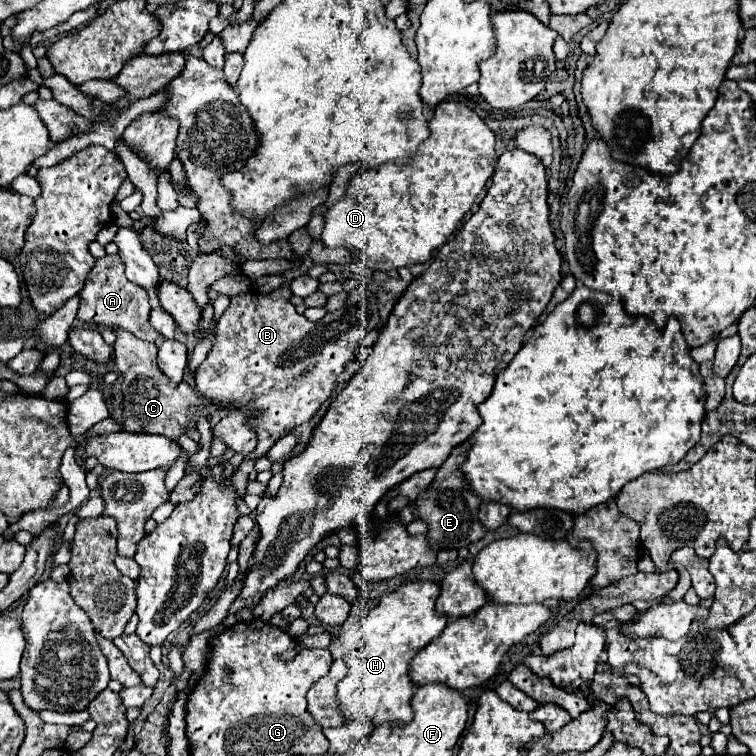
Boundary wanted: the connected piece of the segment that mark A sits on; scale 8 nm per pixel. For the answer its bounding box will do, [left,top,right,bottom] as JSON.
[77,254,161,342]

